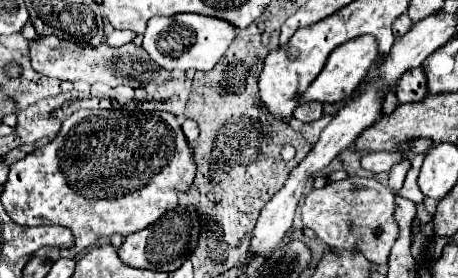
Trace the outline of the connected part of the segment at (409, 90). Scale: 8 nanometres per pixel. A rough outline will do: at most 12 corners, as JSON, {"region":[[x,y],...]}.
{"region":[[423,67],[405,71],[395,93],[400,104],[427,95]]}

